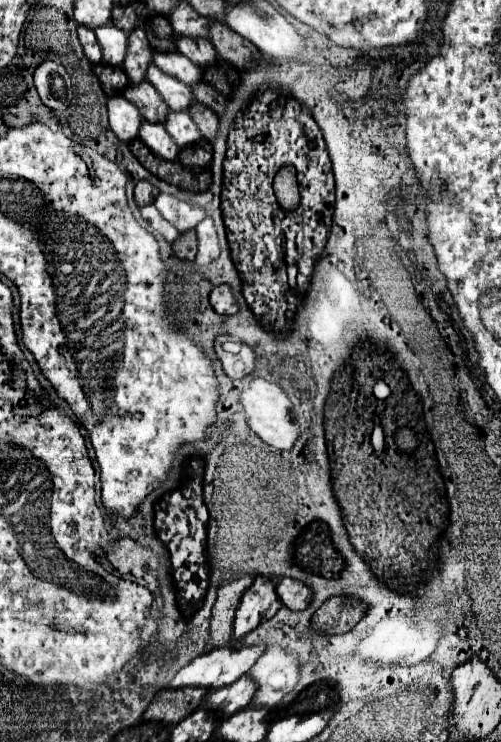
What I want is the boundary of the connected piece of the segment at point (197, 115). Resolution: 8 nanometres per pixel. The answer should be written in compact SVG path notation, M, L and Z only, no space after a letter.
M196 103L196 105L194 105L194 109L190 111L190 117L194 119L194 123L196 123L196 125L198 125L198 129L202 131L202 135L204 135L210 143L214 143L216 133L218 133L218 127L220 127L218 115L216 115L212 109L208 109L206 105Z

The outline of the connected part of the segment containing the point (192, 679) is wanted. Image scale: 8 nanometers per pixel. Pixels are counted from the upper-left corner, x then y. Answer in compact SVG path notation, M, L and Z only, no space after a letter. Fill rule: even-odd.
M264 645L256 647L222 647L212 649L194 661L190 661L186 667L182 667L176 677L170 681L166 689L180 689L180 687L202 687L202 689L220 689L226 685L232 685L236 679L240 679L264 653Z

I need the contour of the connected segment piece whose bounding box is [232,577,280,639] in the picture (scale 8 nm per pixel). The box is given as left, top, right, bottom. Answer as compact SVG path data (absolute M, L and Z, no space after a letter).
M256 577L250 589L246 589L234 619L234 639L242 639L246 633L256 629L256 625L268 621L280 609L280 601L274 593L274 587L276 585L268 579Z

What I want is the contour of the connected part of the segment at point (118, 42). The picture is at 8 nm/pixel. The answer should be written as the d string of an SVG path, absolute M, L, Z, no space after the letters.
M104 25L104 27L96 29L94 33L96 33L96 39L102 47L104 63L122 67L126 51L128 51L128 35L114 25Z

